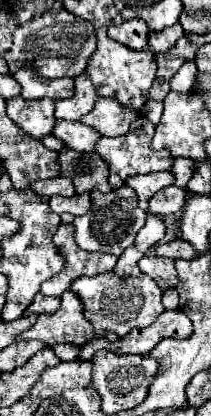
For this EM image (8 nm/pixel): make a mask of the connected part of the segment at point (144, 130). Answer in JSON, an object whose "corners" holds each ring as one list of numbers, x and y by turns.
{"corners":[[139,115,133,125,131,131,123,137,101,137,95,145,95,151,101,155,101,159,109,165,109,183,113,189,119,189,125,185,127,177,133,175,145,175,145,173,155,173,155,171,171,171,173,167,173,157,167,151,153,151,151,149,151,139,153,139,155,127,151,125,151,121,143,115]]}

